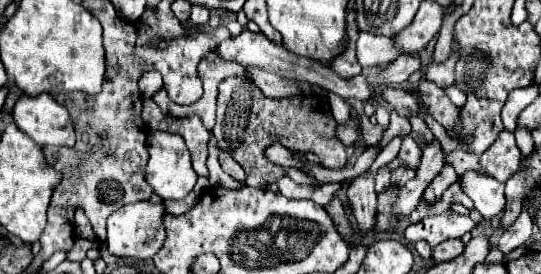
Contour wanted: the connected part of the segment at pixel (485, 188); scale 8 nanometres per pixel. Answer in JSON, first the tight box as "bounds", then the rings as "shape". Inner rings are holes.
{"bounds":[461,172,505,218],"shape":[[[467,172],[461,182],[465,194],[475,202],[475,208],[483,214],[483,218],[493,218],[505,210],[503,184],[495,178]]]}

